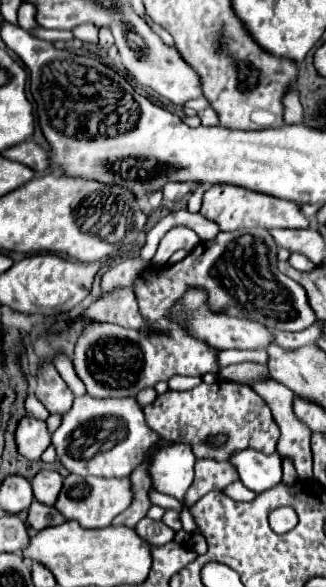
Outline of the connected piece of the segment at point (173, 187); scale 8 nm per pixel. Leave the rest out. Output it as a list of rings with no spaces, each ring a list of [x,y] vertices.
[[[171,182],[164,186],[163,196],[172,201],[178,201],[191,192],[188,183]]]

